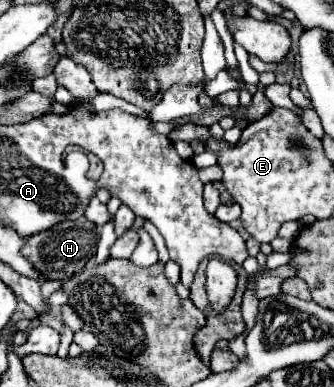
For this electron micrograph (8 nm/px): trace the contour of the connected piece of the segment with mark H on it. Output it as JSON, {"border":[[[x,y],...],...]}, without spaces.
{"border":[[[80,217],[76,221],[64,221],[48,231],[28,237],[24,243],[24,255],[46,279],[66,279],[80,271],[92,259],[92,255],[96,253],[98,237],[100,229],[86,217]]]}

